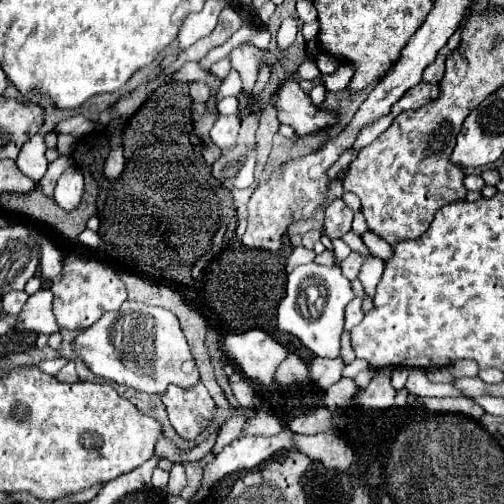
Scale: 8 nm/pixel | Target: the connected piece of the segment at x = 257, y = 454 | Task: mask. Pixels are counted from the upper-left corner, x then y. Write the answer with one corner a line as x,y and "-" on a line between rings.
285,428
277,436
241,436
227,444
221,454
215,456
213,462
205,468
205,478
201,482
203,488
211,488
219,478
237,472
237,470
251,470
271,458
277,450
293,450
297,452
293,432

